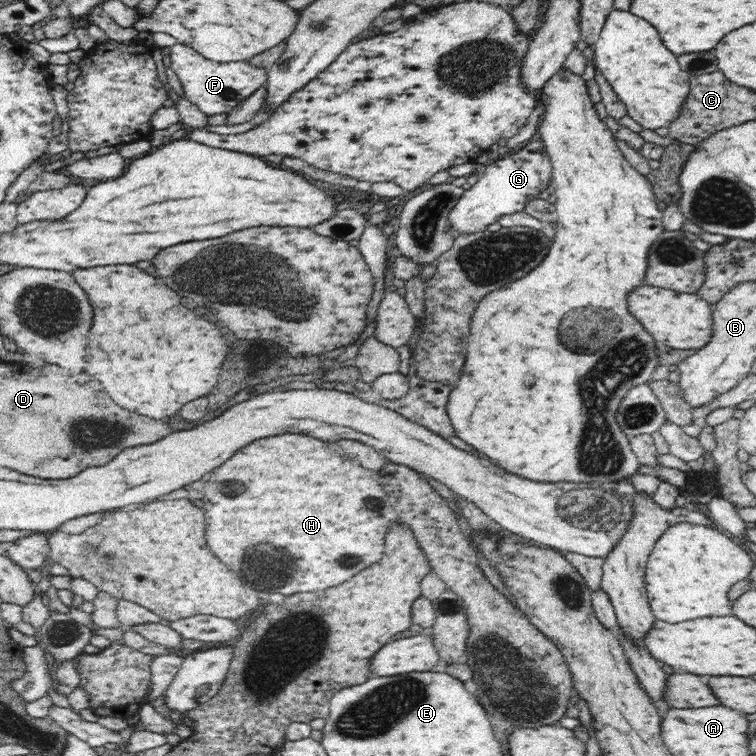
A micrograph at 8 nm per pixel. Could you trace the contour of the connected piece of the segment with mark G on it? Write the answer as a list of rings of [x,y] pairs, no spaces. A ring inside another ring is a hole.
[[[539,137],[531,139],[520,151],[505,153],[497,161],[489,161],[479,171],[480,179],[465,190],[456,206],[448,213],[449,224],[455,234],[478,233],[489,224],[494,224],[500,216],[524,210],[524,204],[538,197],[551,184],[552,163]]]

